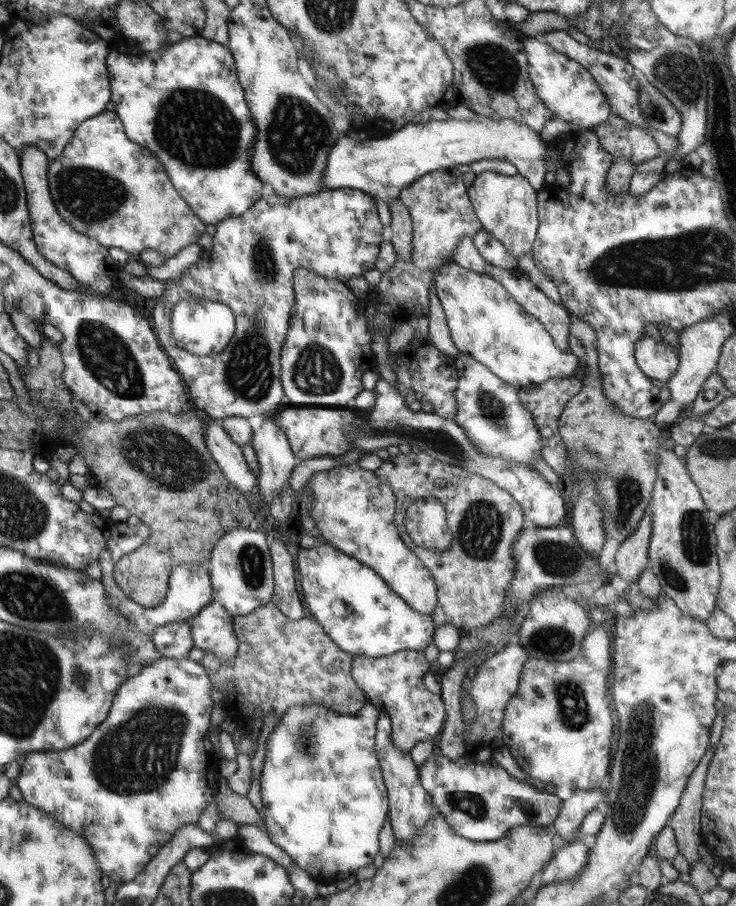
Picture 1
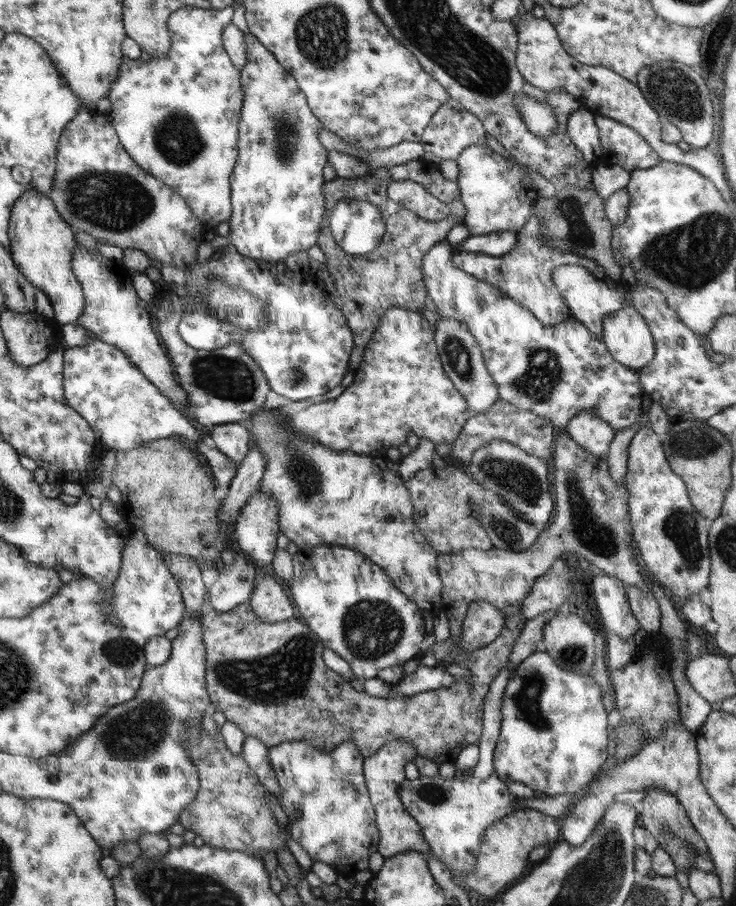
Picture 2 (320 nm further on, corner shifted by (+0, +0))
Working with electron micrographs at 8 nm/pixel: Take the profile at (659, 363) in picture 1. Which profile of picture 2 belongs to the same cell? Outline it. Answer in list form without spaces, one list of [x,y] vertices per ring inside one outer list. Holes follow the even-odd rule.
[[[631,304],[603,320],[599,337],[616,362],[639,370],[654,356],[656,348],[644,317]]]

